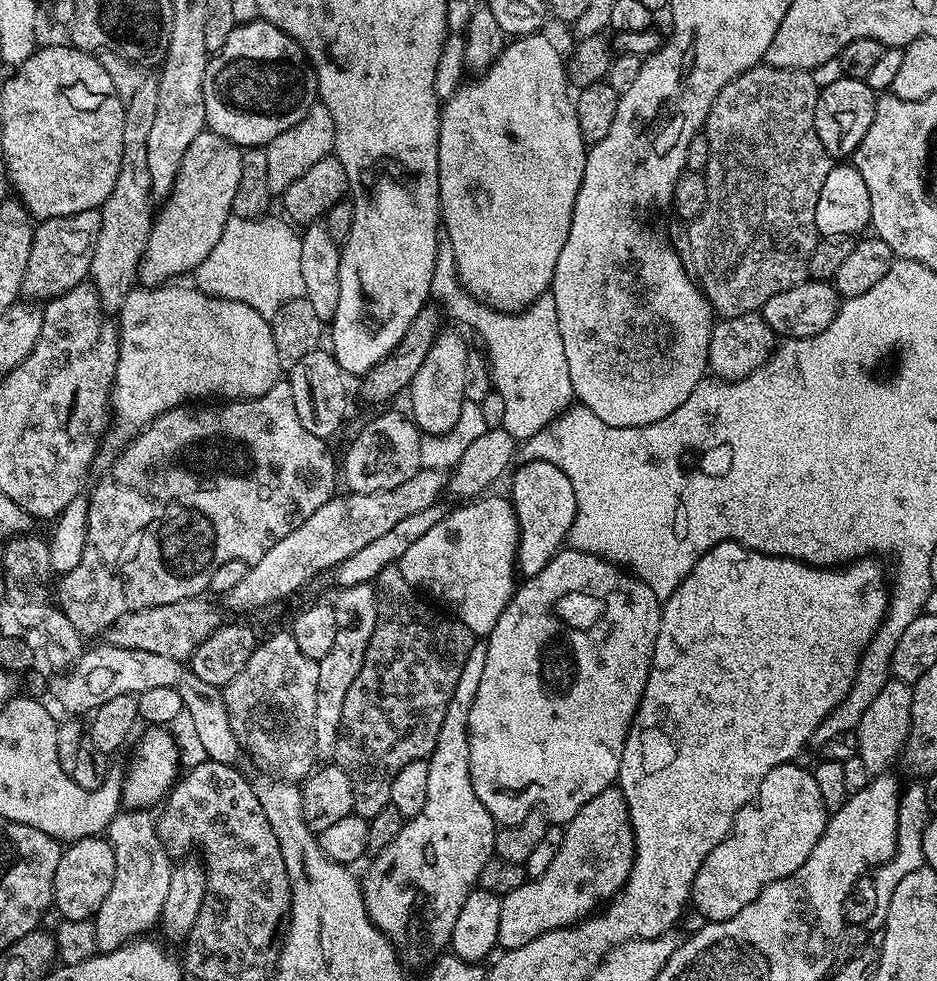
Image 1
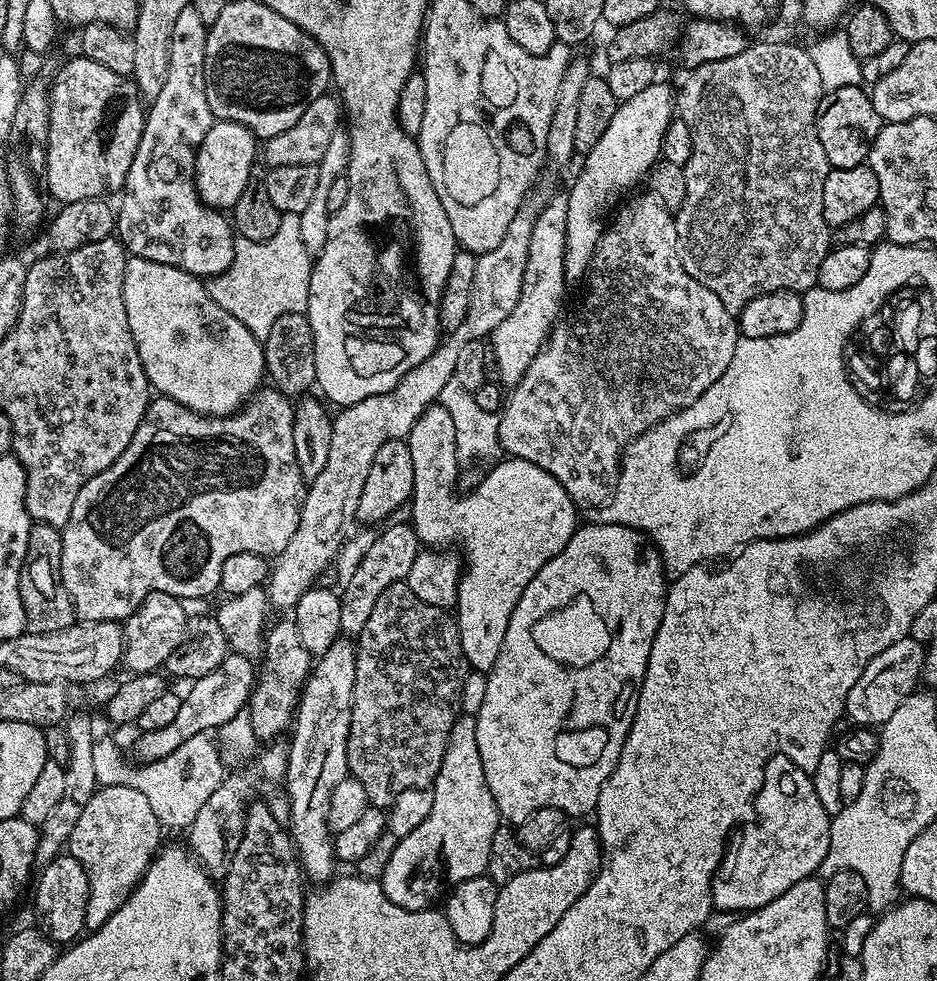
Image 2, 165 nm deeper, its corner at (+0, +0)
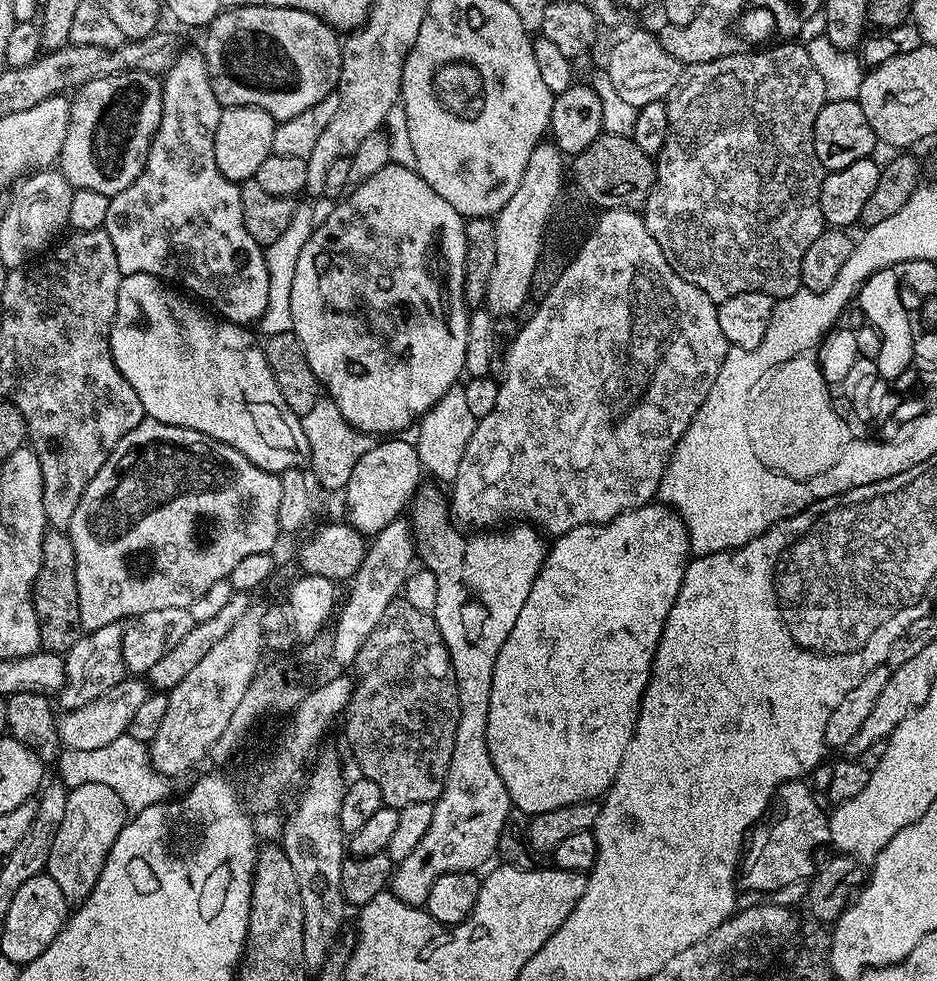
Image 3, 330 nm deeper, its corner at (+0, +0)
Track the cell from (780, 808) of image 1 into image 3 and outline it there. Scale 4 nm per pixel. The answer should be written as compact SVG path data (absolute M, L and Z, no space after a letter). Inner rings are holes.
M803 779L786 780L772 797L764 837L747 845L738 869L738 884L748 892L767 894L782 886L807 881L813 875L812 855L829 843L827 811L820 809L817 793Z

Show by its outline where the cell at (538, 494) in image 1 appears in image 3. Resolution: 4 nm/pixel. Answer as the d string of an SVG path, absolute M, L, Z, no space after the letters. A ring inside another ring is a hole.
M427 486L421 487L419 491L417 491L411 505L410 505L410 523L412 525L412 534L416 537L416 546L418 549L419 559L422 561L423 567L429 568L430 571L434 574L434 578L438 582L438 602L436 603L436 611L434 613L436 617L436 625L438 626L438 630L442 634L442 642L446 646L446 650L448 651L448 657L450 658L450 662L452 663L452 676L456 679L456 685L458 686L458 702L460 703L460 717L458 718L458 730L456 731L456 737L454 738L454 754L452 755L452 761L450 762L450 766L448 767L448 777L446 778L446 782L444 783L444 789L442 790L442 794L438 797L437 800L432 804L432 809L434 810L434 818L430 818L430 830L426 830L426 835L422 837L422 842L418 842L418 846L414 846L414 854L406 854L406 858L404 860L399 861L395 865L394 871L392 873L392 878L390 881L390 891L393 896L396 896L402 902L406 902L407 904L414 904L417 906L427 905L428 895L430 894L430 886L434 886L434 882L438 878L442 878L442 874L446 874L447 872L470 872L473 870L480 870L480 867L483 866L484 863L487 862L491 856L495 857L497 855L496 847L498 846L498 834L502 834L502 826L506 822L506 814L512 811L512 799L508 797L508 791L506 790L506 786L502 782L502 778L498 778L498 770L494 770L494 762L490 758L490 754L488 753L488 715L490 714L490 686L492 685L492 680L488 677L488 664L494 664L496 659L498 658L498 650L502 650L502 642L506 642L506 638L510 634L510 630L514 630L514 622L518 622L518 613L522 610L522 602L526 602L526 594L530 594L530 586L534 586L534 578L538 573L540 573L540 567L544 564L544 558L546 555L546 540L543 535L533 525L527 522L516 522L511 526L505 527L503 530L484 530L479 534L472 534L476 536L463 536L462 533L456 532L460 531L457 528L455 523L450 522L450 504L446 499L445 493L444 496L439 492L436 488L427 488Z

